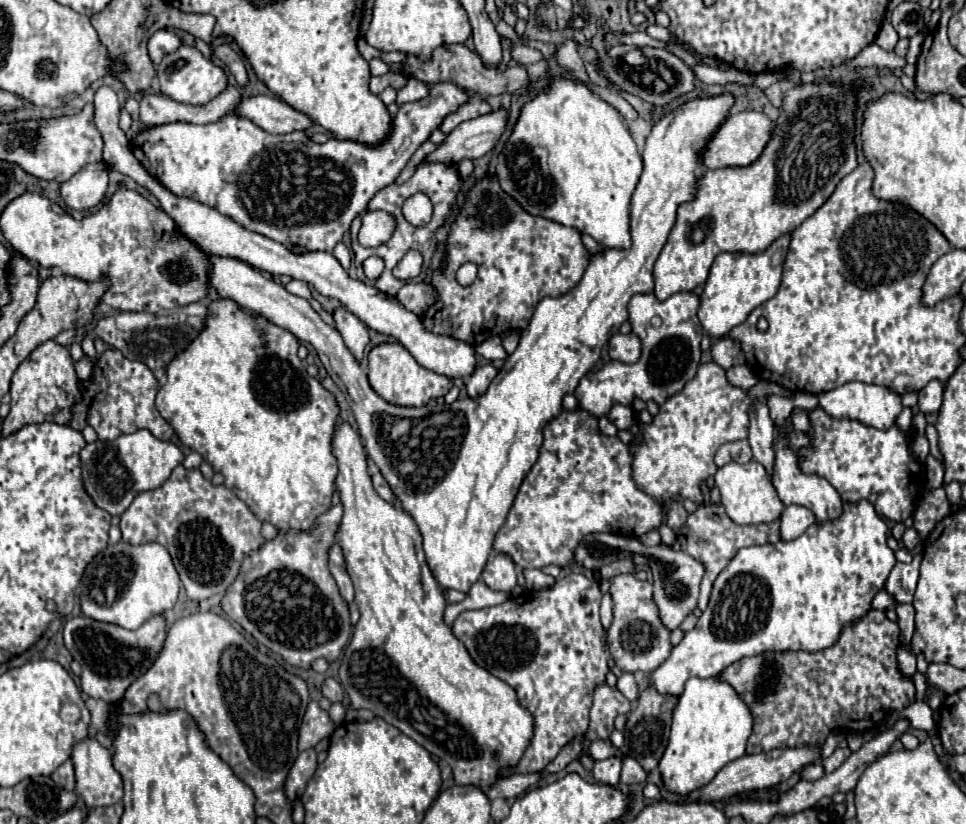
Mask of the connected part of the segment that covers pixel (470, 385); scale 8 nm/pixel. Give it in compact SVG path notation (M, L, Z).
M484 364L484 366L478 366L478 368L472 372L470 380L466 382L468 396L478 396L480 392L486 392L488 384L496 378L498 370L500 370L500 368L498 368L496 364Z

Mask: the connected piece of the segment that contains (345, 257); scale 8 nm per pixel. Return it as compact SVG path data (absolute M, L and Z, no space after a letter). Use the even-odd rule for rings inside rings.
M343 242L338 243L332 251L332 254L337 257L344 269L349 270L351 264L351 256L349 249L344 246Z

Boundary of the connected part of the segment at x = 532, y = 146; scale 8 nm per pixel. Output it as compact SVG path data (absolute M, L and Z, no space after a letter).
M572 78L552 80L522 106L518 122L496 164L496 180L500 188L512 196L528 214L576 228L582 234L590 234L606 248L630 246L628 208L640 174L642 158L620 112L596 96L586 84Z

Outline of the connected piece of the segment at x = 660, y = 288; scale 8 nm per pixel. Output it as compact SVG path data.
M834 82L802 84L786 92L784 108L776 120L776 132L764 148L760 160L746 168L718 168L706 170L700 176L696 200L678 208L676 224L668 236L664 250L654 264L654 296L666 300L676 292L692 292L708 278L714 258L722 252L760 254L780 236L796 230L810 218L836 190L838 182L856 168L854 148L854 88L842 88Z

